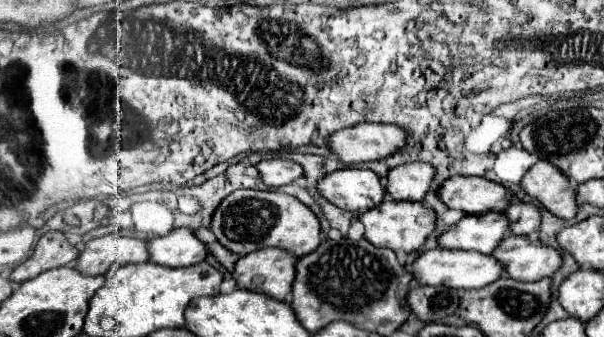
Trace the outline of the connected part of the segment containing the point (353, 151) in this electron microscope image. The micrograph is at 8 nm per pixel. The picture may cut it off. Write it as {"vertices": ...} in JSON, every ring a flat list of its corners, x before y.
{"vertices":[[360,123,330,137,330,149,344,163,386,159,406,145,406,129,390,123]]}

